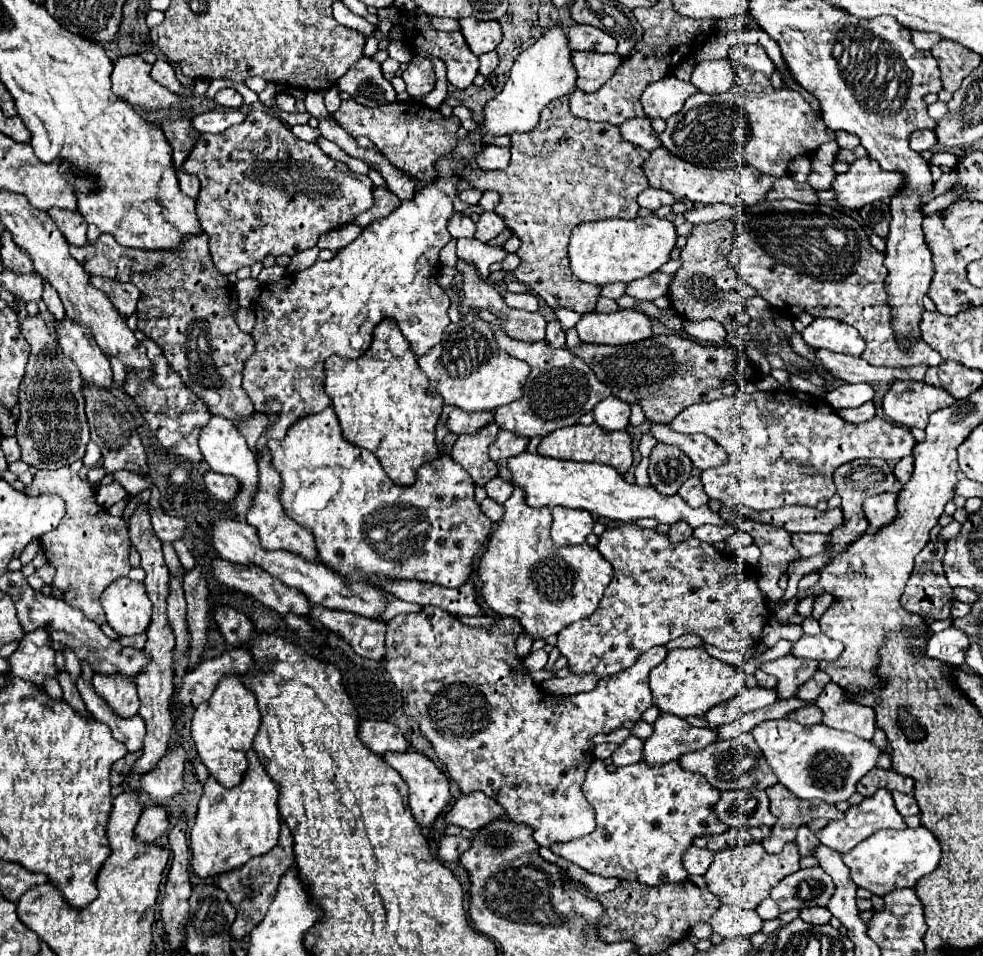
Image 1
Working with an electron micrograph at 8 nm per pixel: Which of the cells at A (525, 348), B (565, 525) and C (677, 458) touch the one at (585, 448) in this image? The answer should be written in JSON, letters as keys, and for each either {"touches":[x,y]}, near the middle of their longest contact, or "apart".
{"A":{"touches":[560,428]},"B":"apart","C":"apart"}

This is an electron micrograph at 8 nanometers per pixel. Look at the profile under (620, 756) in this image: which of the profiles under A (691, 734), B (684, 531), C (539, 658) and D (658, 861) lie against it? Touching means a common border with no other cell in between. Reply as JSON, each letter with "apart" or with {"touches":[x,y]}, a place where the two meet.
{"A":{"touches":[642,750]},"B":"apart","C":"apart","D":{"touches":[629,764]}}

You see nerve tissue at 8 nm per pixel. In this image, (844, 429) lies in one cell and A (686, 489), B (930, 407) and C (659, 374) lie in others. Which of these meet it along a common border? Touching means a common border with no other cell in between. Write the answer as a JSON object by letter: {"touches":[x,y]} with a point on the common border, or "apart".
{"A":{"touches":[704,487]},"B":{"touches":[898,423]},"C":{"touches":[703,402]}}

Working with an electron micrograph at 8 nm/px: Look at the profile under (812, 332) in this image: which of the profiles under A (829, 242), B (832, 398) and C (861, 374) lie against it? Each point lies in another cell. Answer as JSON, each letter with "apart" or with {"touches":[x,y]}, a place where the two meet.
{"A":{"touches":[850,326]},"B":"apart","C":{"touches":[837,352]}}

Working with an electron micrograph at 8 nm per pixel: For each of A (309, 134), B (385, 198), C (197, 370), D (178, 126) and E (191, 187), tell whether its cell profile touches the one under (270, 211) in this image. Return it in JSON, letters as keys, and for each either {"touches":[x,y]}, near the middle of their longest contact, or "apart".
{"A":{"touches":[300,138]},"B":{"touches":[370,207]},"C":{"touches":[211,256]},"D":{"touches":[189,152]},"E":{"touches":[196,178]}}

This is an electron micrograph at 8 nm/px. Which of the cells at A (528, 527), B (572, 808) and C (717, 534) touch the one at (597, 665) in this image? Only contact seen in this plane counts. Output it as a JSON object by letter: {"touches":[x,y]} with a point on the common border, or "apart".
{"A":{"touches":[603,592]},"B":{"touches":[635,662]},"C":{"touches":[701,540]}}

